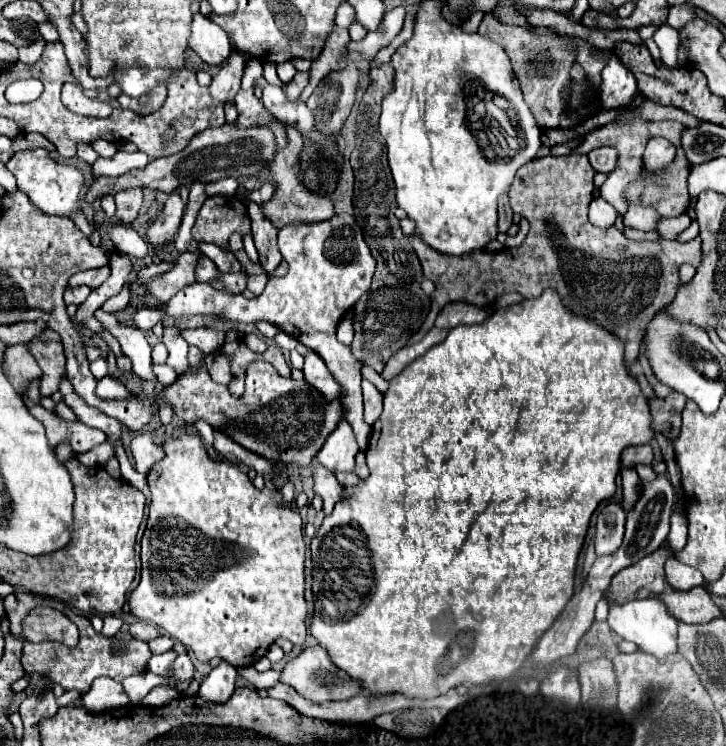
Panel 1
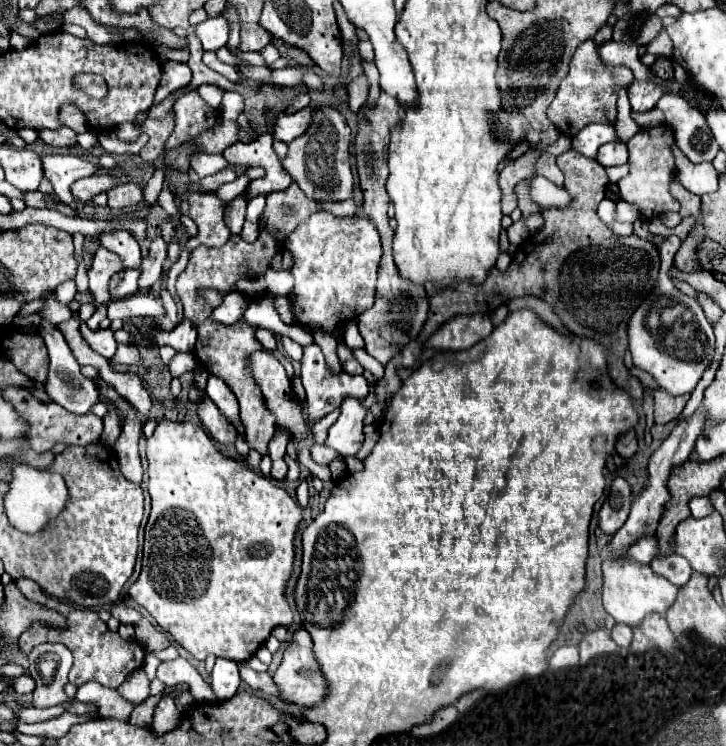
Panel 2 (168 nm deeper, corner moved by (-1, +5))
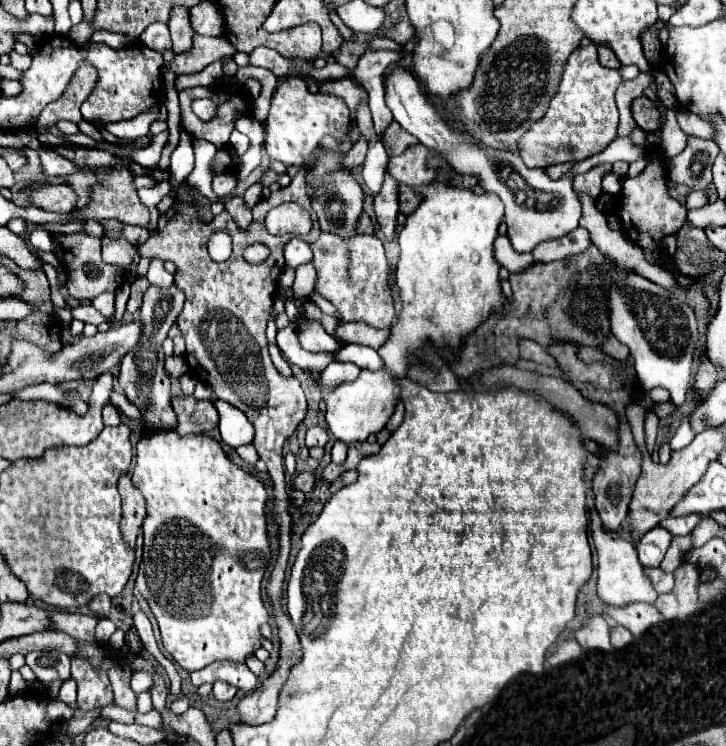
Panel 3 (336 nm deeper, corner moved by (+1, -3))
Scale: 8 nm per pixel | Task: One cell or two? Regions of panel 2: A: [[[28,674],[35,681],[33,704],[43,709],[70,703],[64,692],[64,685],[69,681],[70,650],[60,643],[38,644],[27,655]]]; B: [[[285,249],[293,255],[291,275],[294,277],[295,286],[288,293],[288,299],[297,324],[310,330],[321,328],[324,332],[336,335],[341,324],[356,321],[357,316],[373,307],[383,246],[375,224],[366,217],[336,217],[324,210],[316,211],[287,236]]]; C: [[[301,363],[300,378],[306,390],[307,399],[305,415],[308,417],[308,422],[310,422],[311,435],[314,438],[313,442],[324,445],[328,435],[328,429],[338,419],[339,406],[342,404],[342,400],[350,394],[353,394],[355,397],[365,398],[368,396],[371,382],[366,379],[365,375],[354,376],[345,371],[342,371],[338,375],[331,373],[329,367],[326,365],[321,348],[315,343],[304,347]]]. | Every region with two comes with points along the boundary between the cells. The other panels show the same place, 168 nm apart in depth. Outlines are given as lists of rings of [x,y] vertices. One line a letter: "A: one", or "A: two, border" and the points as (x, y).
A: one
B: one
C: two, border (338, 409), (336, 408), (315, 422), (310, 423)

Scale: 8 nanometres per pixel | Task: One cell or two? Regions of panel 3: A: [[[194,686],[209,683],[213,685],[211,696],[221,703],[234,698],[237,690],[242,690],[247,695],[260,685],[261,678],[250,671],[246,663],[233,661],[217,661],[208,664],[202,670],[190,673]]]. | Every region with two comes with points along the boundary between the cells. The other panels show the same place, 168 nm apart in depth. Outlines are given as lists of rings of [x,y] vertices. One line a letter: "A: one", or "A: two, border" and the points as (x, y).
A: two, border (213, 684), (220, 679), (230, 683), (237, 689)

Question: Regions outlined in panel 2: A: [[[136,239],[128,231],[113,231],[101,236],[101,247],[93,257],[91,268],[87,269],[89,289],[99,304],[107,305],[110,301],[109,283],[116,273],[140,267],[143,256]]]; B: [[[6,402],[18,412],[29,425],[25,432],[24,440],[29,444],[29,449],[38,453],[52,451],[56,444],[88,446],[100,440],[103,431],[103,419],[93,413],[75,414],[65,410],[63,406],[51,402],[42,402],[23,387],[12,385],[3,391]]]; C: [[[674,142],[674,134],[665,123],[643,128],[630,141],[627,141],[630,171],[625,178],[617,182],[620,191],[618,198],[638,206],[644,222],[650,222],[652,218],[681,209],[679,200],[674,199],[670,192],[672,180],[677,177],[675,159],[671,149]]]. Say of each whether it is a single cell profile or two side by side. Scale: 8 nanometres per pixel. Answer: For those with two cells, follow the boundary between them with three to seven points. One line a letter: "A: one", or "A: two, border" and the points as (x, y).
A: two, border (101, 247), (112, 251), (121, 260), (123, 269)
B: one
C: one

